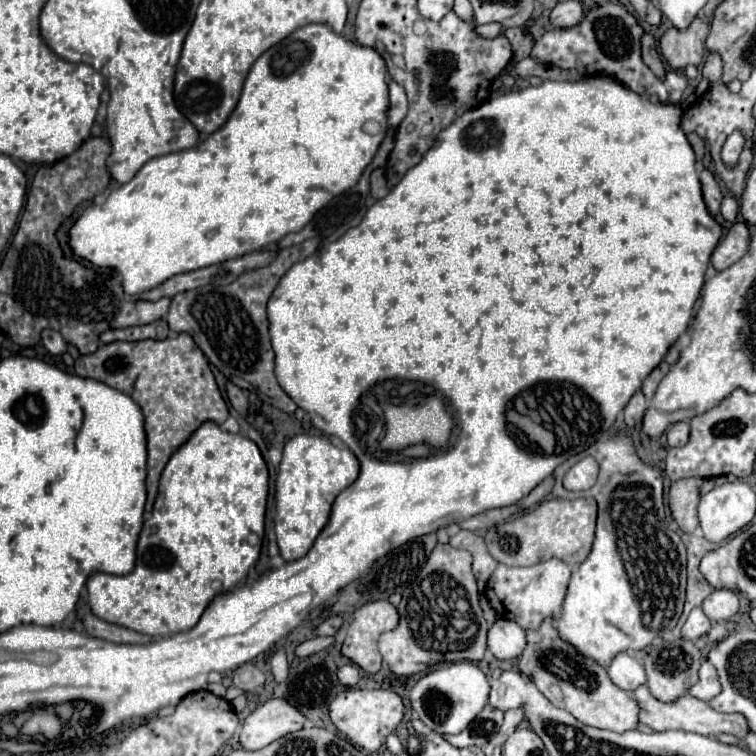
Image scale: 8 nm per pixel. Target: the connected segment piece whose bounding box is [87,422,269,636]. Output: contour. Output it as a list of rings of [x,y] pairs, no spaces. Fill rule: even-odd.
[[[203,422],[189,440],[169,458],[153,514],[145,520],[137,542],[137,564],[125,576],[95,572],[87,580],[91,612],[105,620],[149,636],[169,636],[191,630],[205,606],[221,592],[247,580],[249,568],[261,552],[265,504],[267,504],[267,464],[255,442],[241,434],[221,430],[215,422]]]

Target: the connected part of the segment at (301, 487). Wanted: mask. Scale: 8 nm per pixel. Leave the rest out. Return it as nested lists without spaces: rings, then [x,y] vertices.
[[[299,434],[285,448],[275,482],[275,536],[283,560],[297,560],[309,552],[317,534],[325,528],[333,500],[359,476],[359,462],[349,448],[333,446],[325,435]]]

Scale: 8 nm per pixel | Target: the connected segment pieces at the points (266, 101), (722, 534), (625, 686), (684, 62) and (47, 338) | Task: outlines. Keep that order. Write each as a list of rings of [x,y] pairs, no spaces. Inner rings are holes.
[[[307,24],[299,30],[295,30],[291,36],[287,36],[277,46],[263,52],[255,60],[255,64],[251,66],[251,70],[245,78],[243,96],[239,98],[239,104],[235,106],[235,110],[231,112],[227,122],[217,132],[213,132],[205,142],[199,142],[195,148],[151,158],[129,182],[125,182],[119,188],[111,190],[111,194],[105,198],[105,202],[101,206],[99,206],[99,202],[89,204],[79,214],[79,218],[75,220],[75,224],[69,230],[69,246],[75,254],[75,258],[87,260],[95,268],[113,268],[113,270],[117,270],[117,274],[123,278],[125,294],[131,294],[131,296],[137,296],[145,290],[151,290],[153,286],[159,286],[161,282],[165,282],[165,280],[177,276],[177,274],[193,272],[193,270],[199,270],[199,268],[205,268],[205,266],[221,264],[221,262],[231,260],[231,258],[241,258],[249,252],[257,252],[263,246],[279,242],[289,232],[299,232],[327,202],[331,202],[335,196],[339,196],[341,192],[345,192],[345,190],[349,190],[357,184],[361,172],[373,160],[373,156],[375,156],[375,152],[377,152],[377,148],[383,140],[383,134],[387,130],[387,126],[385,126],[387,108],[389,108],[389,92],[387,92],[385,60],[375,50],[369,50],[369,48],[357,44],[357,42],[351,42],[351,40],[335,34],[327,24]],[[367,120],[379,122],[381,132],[365,134],[361,130],[361,126]]]
[[[747,482],[713,488],[699,502],[699,522],[709,542],[723,542],[755,516],[755,492]]]
[[[619,652],[609,664],[609,678],[625,692],[633,692],[637,686],[645,684],[643,664],[629,652]]]
[[[701,16],[693,20],[689,30],[669,28],[661,36],[661,54],[673,70],[683,70],[689,64],[699,66],[705,54],[705,38],[709,34],[709,22]]]
[[[43,330],[43,332],[41,332],[41,342],[43,342],[43,346],[47,348],[49,354],[61,356],[61,354],[67,352],[67,344],[65,344],[65,340],[63,340],[61,334],[57,334],[55,330]]]

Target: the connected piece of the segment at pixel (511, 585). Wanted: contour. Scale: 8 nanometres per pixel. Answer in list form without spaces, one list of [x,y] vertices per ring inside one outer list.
[[[557,558],[527,568],[499,564],[497,570],[491,574],[491,578],[487,580],[485,596],[499,618],[513,620],[525,630],[535,630],[543,622],[543,618],[547,616],[559,618],[569,578],[571,578],[571,568]]]

